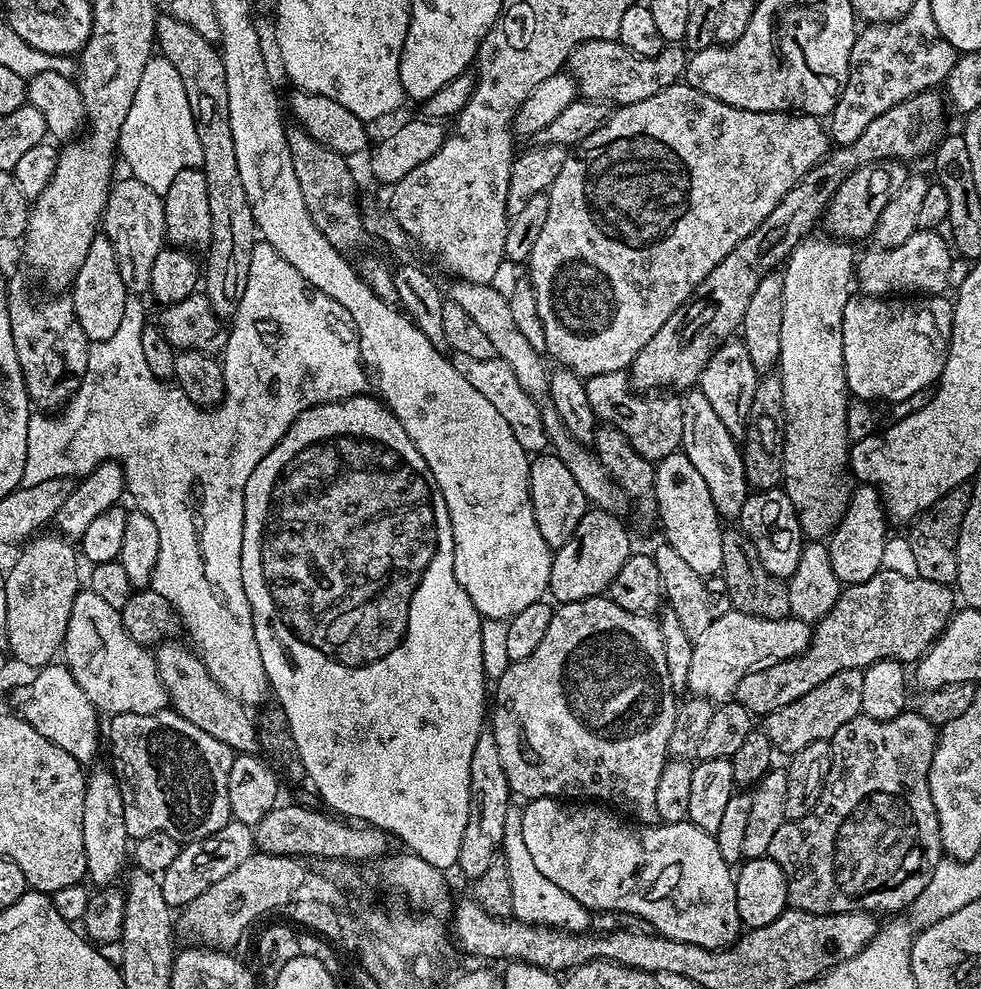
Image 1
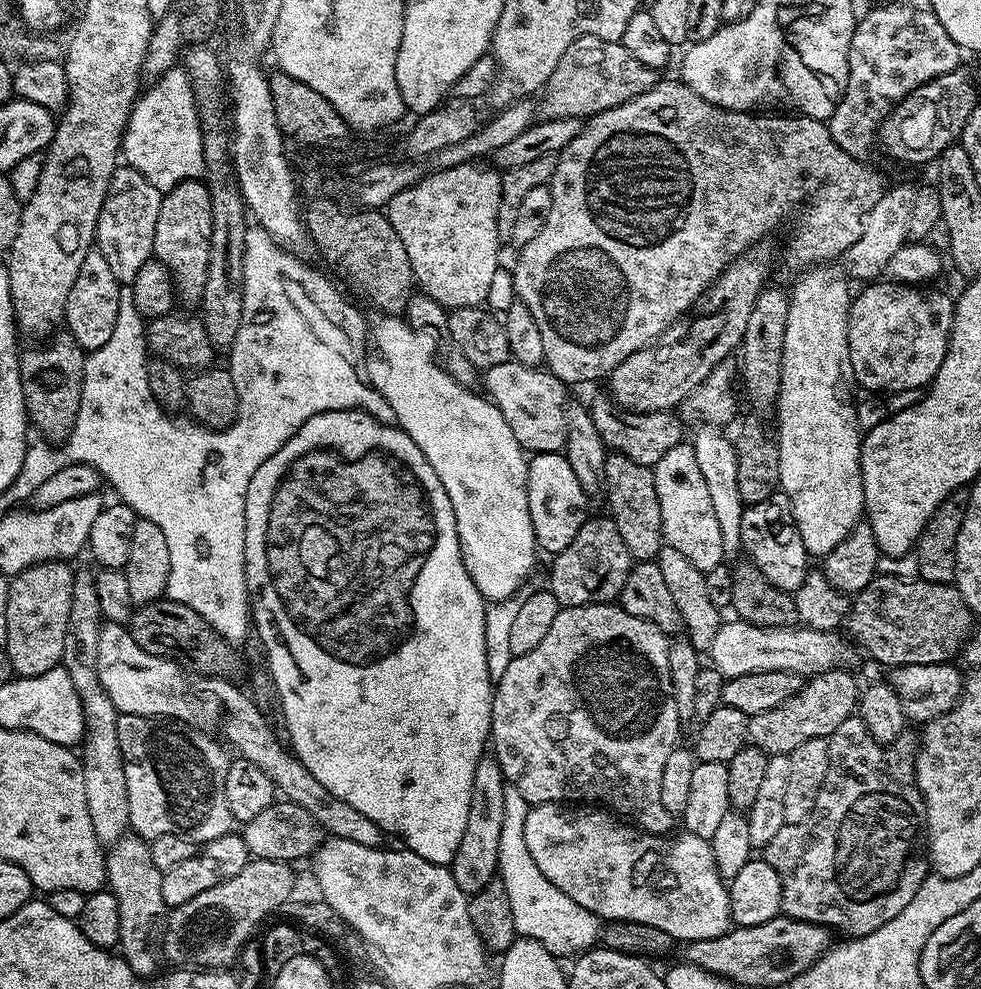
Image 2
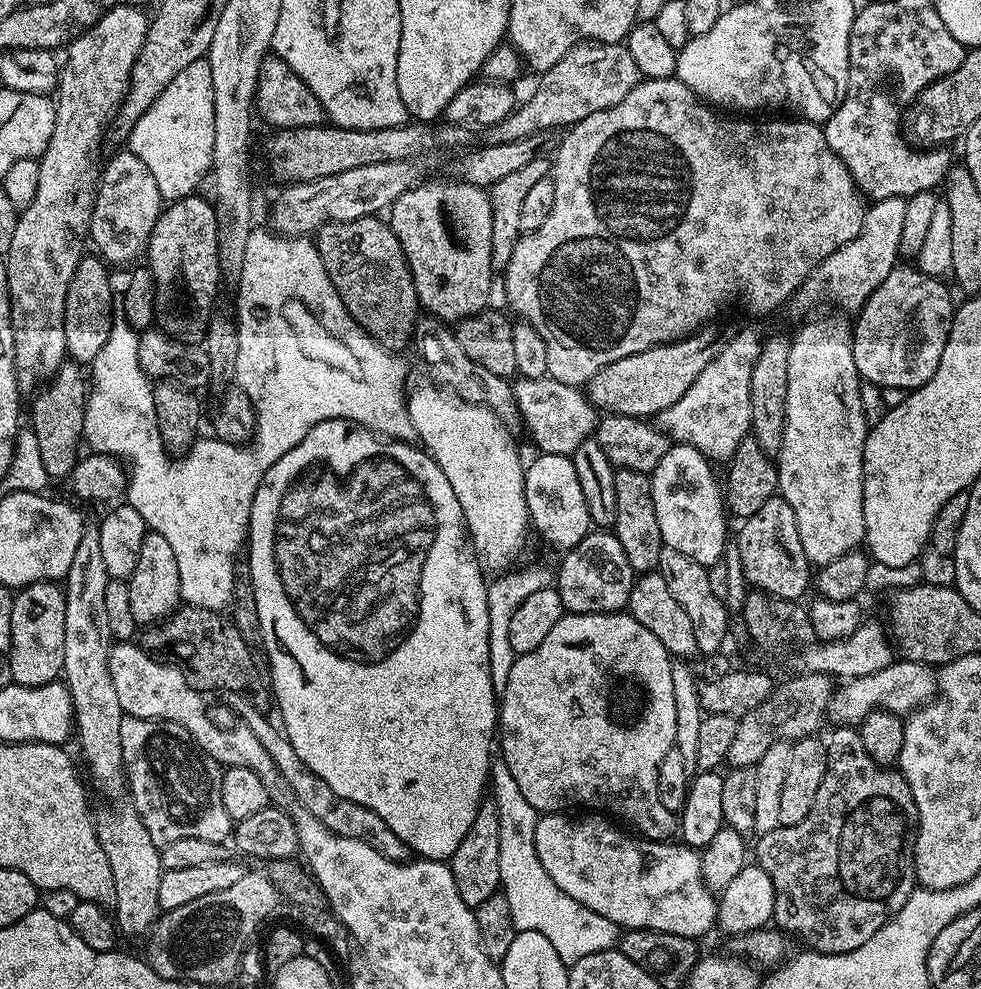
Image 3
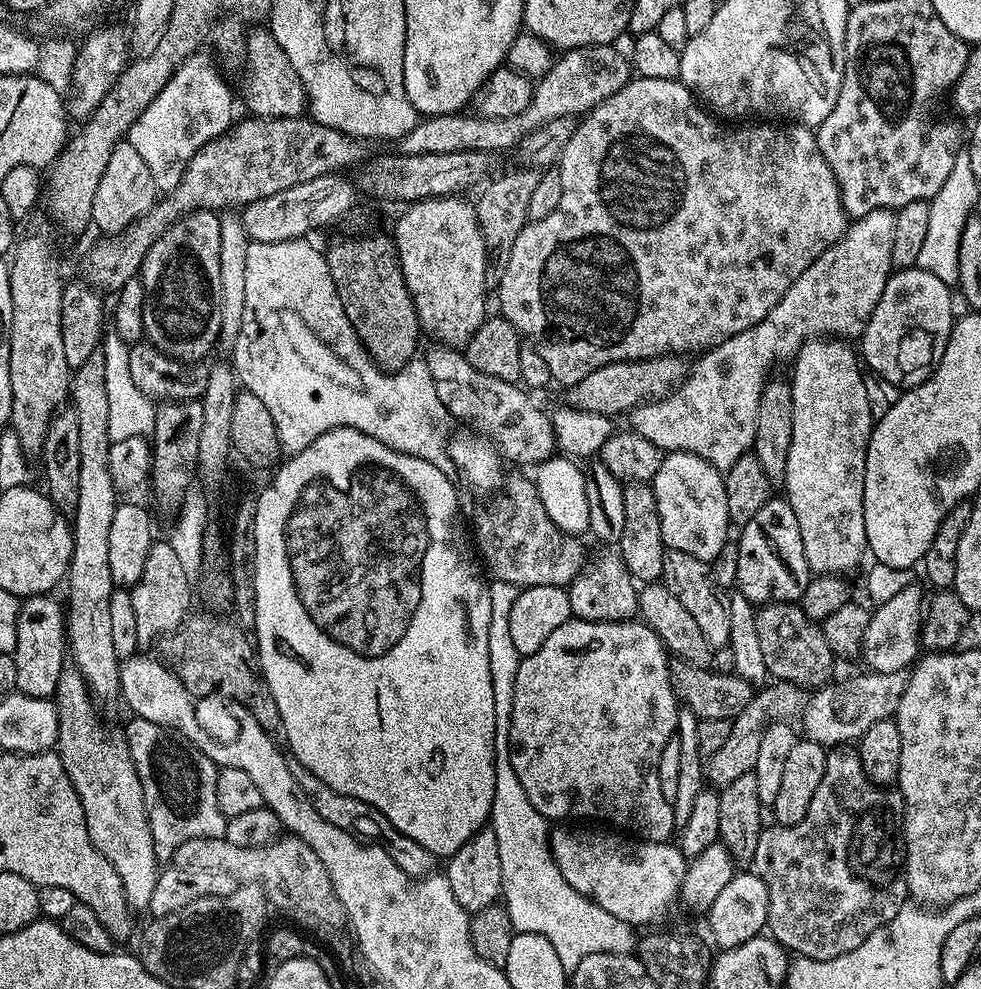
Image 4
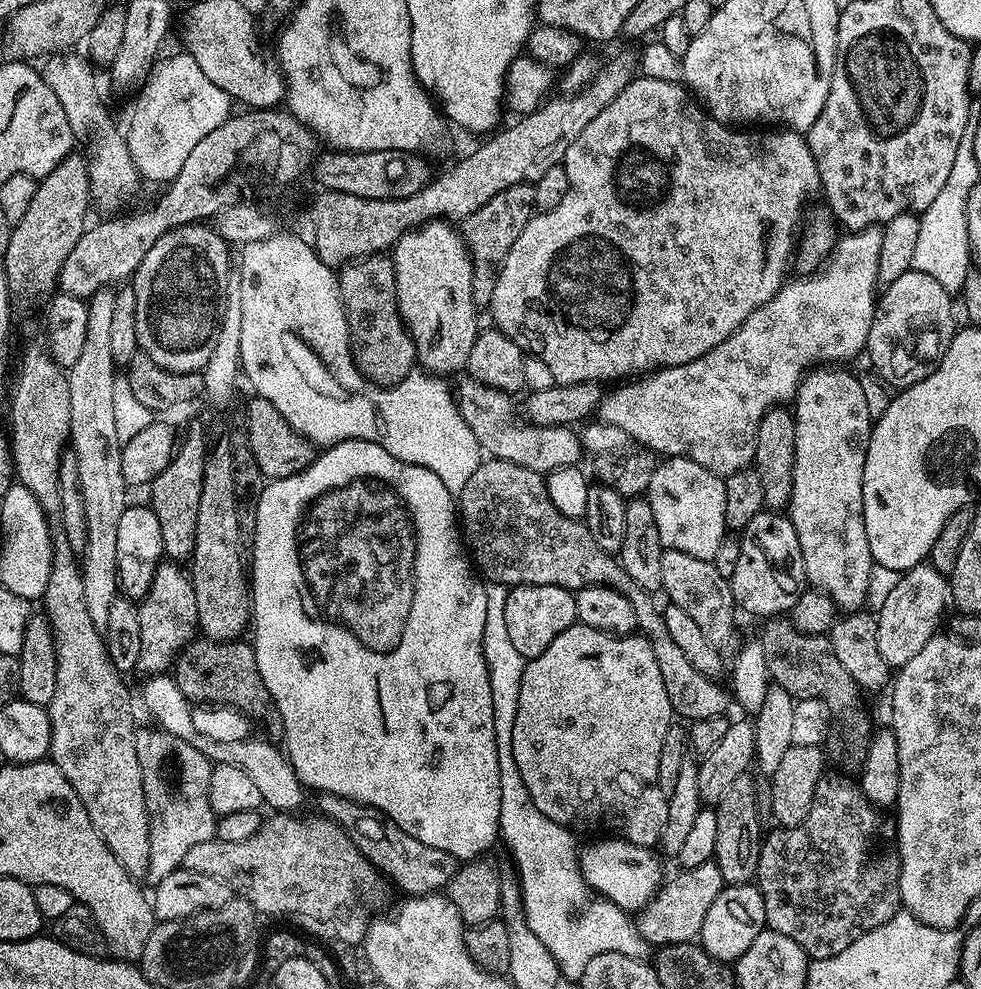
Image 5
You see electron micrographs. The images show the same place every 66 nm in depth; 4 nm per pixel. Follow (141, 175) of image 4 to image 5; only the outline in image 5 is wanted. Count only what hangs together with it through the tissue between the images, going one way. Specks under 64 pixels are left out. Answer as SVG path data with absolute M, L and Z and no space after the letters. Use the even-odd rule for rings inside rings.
M56 54L43 61L42 75L46 86L54 90L58 102L62 102L62 110L66 110L66 122L70 122L70 130L73 134L85 132L88 135L88 152L86 151L88 161L88 181L92 187L91 203L96 204L102 211L108 211L108 214L114 208L120 208L136 192L136 187L142 184L140 171L136 168L134 158L128 149L128 137L123 131L116 129L116 124L112 121L112 116L108 113L108 108L104 105L104 100L100 97L100 92L96 89L96 76L92 73L93 65L89 63L83 55L72 56L76 54Z

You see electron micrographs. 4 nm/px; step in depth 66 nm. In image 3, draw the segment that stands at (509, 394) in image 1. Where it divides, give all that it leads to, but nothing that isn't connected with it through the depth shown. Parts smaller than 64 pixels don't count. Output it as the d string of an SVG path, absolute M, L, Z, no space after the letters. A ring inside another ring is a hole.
M549 375L529 380L520 378L512 384L512 399L515 411L524 415L524 424L540 452L571 456L596 431L597 409L575 384L558 382Z

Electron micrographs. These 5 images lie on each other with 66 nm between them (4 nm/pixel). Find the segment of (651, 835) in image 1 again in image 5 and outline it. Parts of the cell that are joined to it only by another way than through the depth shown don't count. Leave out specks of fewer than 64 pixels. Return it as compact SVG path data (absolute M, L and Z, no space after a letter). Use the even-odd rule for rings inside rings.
M604 839L608 840L588 844L585 848L583 845L579 849L580 872L584 875L584 881L600 896L609 897L620 908L632 914L639 913L640 909L651 902L665 879L666 872L660 869L661 857L656 857L652 848L631 844L629 840Z

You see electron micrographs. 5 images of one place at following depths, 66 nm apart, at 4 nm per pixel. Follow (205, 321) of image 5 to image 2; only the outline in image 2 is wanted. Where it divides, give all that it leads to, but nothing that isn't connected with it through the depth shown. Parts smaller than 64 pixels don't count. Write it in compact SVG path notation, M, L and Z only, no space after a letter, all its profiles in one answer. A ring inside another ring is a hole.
M203 179L187 180L161 195L152 255L171 270L176 298L181 305L199 305L206 286L206 270L210 266L211 237L210 190Z

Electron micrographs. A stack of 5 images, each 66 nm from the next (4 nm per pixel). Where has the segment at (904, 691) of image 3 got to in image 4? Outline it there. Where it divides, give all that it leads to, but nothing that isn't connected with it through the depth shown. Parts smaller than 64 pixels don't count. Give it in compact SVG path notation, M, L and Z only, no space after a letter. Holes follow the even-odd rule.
M871 670L865 673L865 676L850 677L845 684L829 683L827 686L817 687L811 693L802 713L803 735L807 739L825 746L844 746L849 742L859 741L860 736L866 734L870 726L874 726L874 722L895 717L898 702L908 685L907 675L904 672L882 674Z

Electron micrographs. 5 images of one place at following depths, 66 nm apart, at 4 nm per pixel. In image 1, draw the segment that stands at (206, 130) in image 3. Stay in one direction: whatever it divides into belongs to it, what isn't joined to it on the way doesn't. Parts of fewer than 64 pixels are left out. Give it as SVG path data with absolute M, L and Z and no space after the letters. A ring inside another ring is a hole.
M163 58L149 60L146 70L142 70L142 82L138 82L138 90L134 94L134 102L130 102L130 114L126 114L126 122L122 122L119 151L122 160L128 163L131 179L150 186L150 190L163 194L170 190L170 182L180 171L187 168L200 168L202 165L202 146L198 142L198 130L194 130L194 118L190 114L190 102L186 102L186 89L182 87L182 78L178 78L178 70L170 66Z

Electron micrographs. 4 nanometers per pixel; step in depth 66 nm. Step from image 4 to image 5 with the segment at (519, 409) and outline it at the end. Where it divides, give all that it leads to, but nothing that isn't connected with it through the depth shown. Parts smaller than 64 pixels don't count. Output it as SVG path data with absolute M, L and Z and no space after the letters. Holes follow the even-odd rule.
M464 378L457 388L454 388L456 405L460 407L462 418L466 418L466 424L470 430L474 430L474 438L478 438L481 449L489 457L506 462L514 462L518 466L526 466L530 470L547 474L559 468L570 468L581 463L580 456L585 455L584 445L580 443L579 435L571 427L565 426L538 426L525 419L523 415L516 413L516 404L511 395L506 392L499 392L496 388L486 386L482 382L471 378Z

